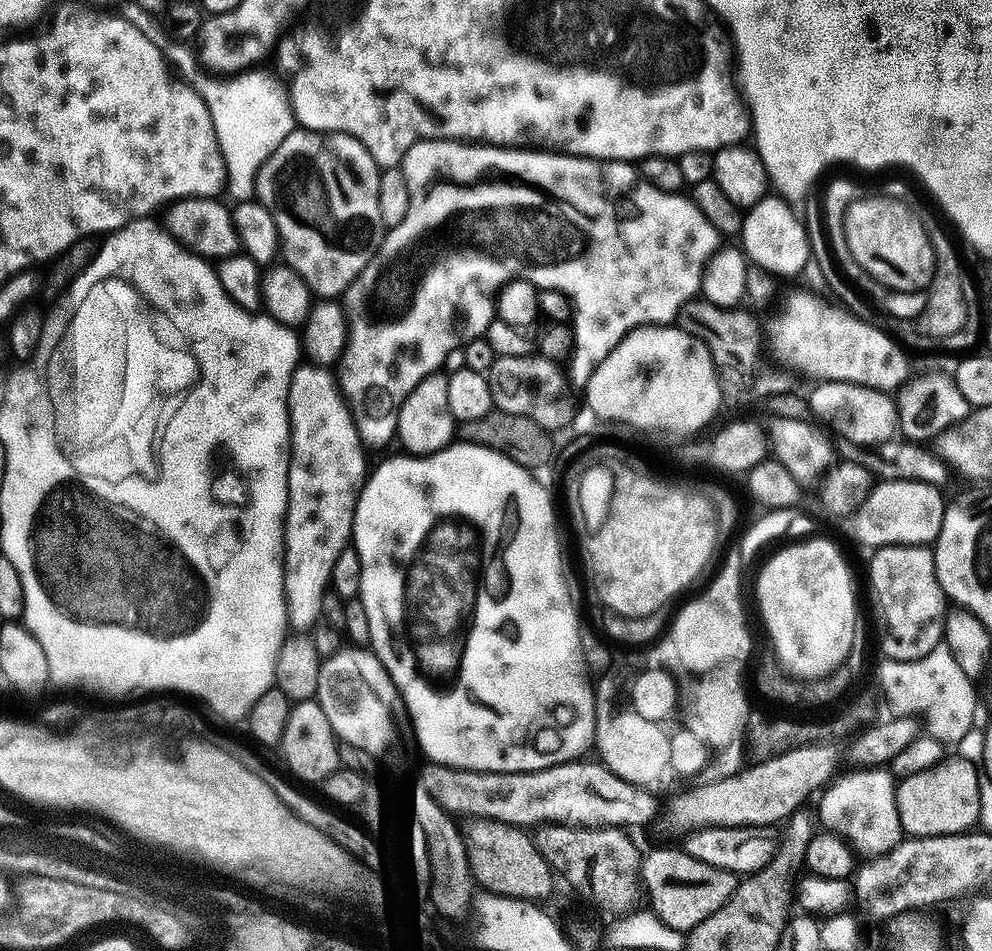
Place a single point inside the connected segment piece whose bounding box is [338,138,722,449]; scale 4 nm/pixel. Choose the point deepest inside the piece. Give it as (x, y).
(627, 254)

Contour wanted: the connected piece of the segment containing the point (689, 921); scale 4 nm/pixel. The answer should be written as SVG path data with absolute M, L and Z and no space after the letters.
M683 847L656 848L652 853L645 855L641 865L643 885L646 887L646 894L652 898L651 911L660 916L668 926L674 926L679 932L688 934L693 928L698 927L706 918L710 918L716 911L726 906L730 898L736 892L738 876L735 872L727 872L718 866L710 866L710 862L700 862L690 854L684 852Z

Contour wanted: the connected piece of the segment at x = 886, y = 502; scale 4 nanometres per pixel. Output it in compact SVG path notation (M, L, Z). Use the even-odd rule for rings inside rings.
M880 480L873 483L868 500L854 513L856 536L868 550L891 544L935 545L942 530L946 496L934 484L921 480Z

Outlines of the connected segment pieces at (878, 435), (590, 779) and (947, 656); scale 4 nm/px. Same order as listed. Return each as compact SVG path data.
M825 380L817 383L815 387L816 389L806 396L811 415L816 415L815 419L831 429L837 437L845 436L843 439L847 443L884 446L897 435L896 402L889 393L879 392L877 388L865 384L851 384L841 380Z
M568 761L534 772L500 772L500 792L496 792L496 820L523 828L548 822L631 828L648 824L659 817L655 793L618 778L601 761L586 761Z
M941 641L930 654L923 655L922 658L902 660L883 657L881 661L877 681L885 703L887 700L893 715L914 718L919 716L918 714L926 714L925 733L945 746L956 746L962 737L976 726L976 690L973 686L975 683L958 665L948 643Z

